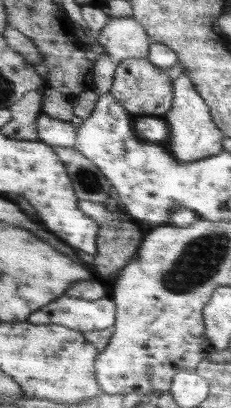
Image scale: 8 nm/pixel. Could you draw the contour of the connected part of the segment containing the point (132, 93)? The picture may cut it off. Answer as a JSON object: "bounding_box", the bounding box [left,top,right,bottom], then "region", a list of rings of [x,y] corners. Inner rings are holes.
{"bounding_box":[110,58,173,117],"region":[[[127,58],[127,60],[119,62],[110,93],[133,117],[142,115],[163,117],[171,108],[173,100],[172,83],[169,76],[165,71],[153,66],[148,58]]]}

